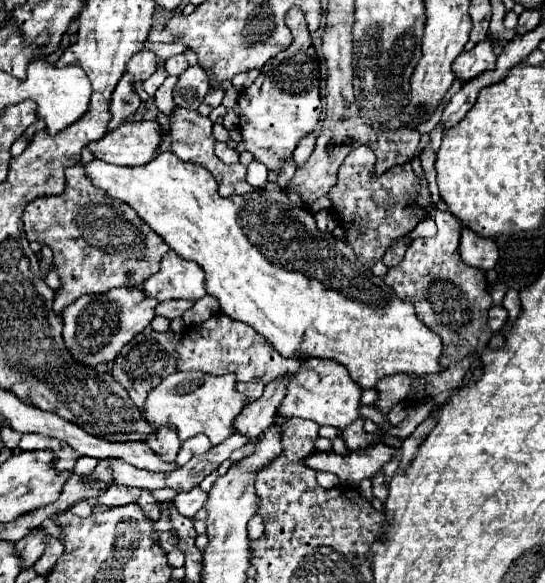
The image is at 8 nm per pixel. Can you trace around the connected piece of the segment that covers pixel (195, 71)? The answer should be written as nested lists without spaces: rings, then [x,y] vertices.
[[[191,65],[179,75],[179,81],[173,89],[173,99],[177,105],[187,109],[197,109],[203,97],[209,91],[209,77],[199,65]]]

